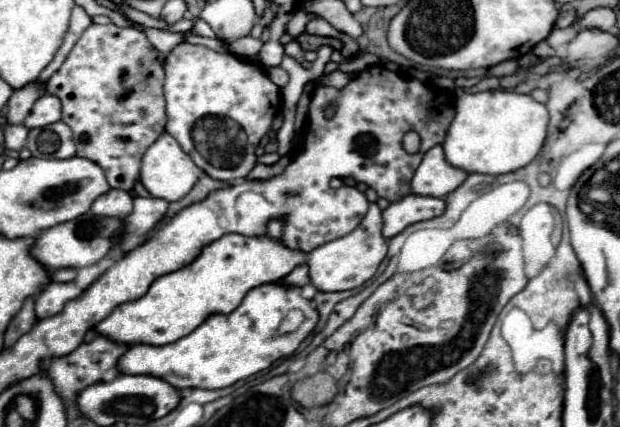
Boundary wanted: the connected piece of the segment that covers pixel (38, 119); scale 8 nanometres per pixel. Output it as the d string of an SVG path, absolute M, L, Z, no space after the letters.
M42 94L34 102L28 118L24 120L24 126L26 128L44 128L58 120L60 120L60 100L52 94Z

